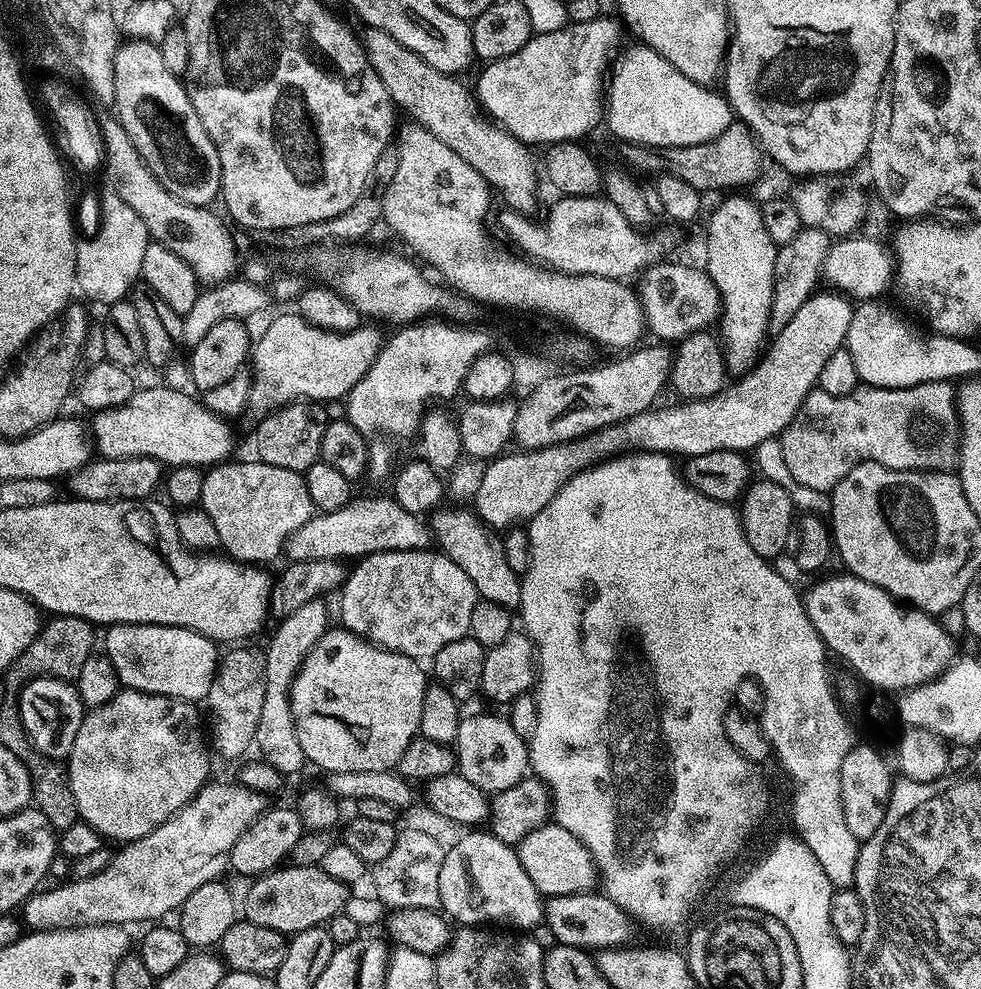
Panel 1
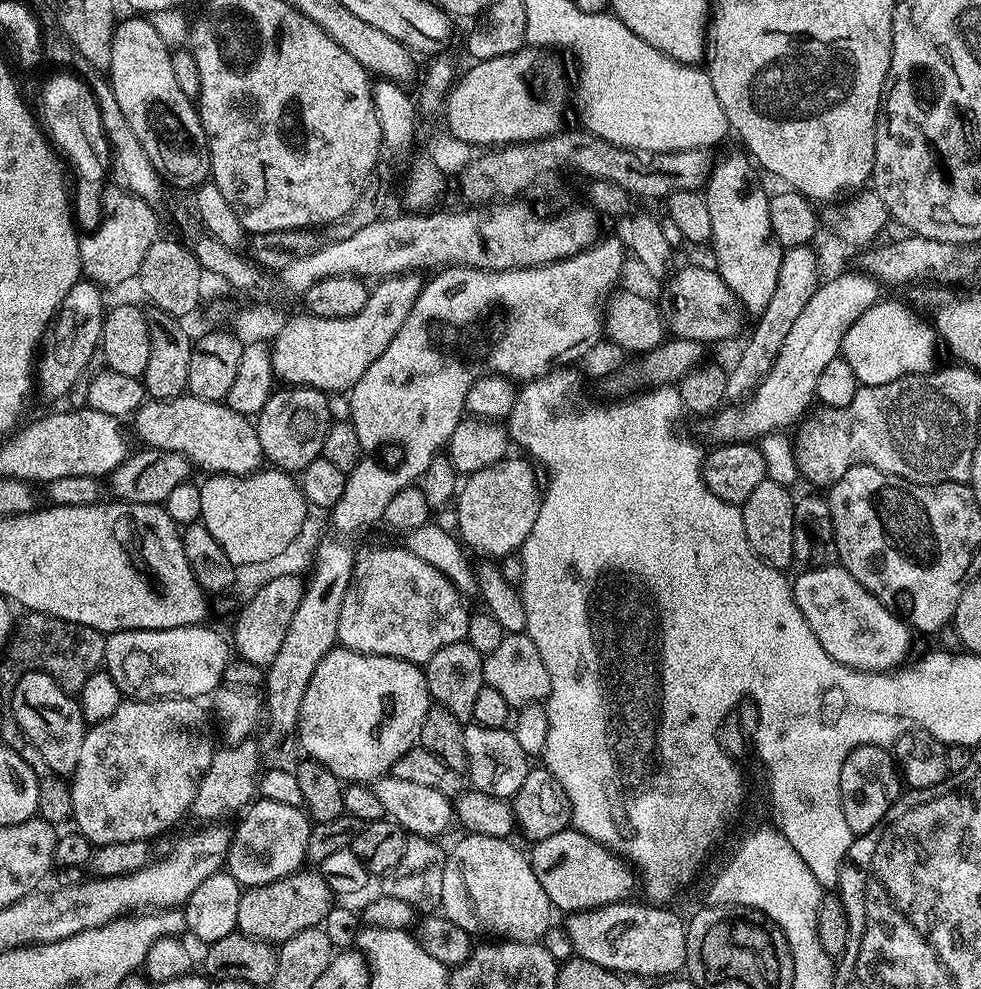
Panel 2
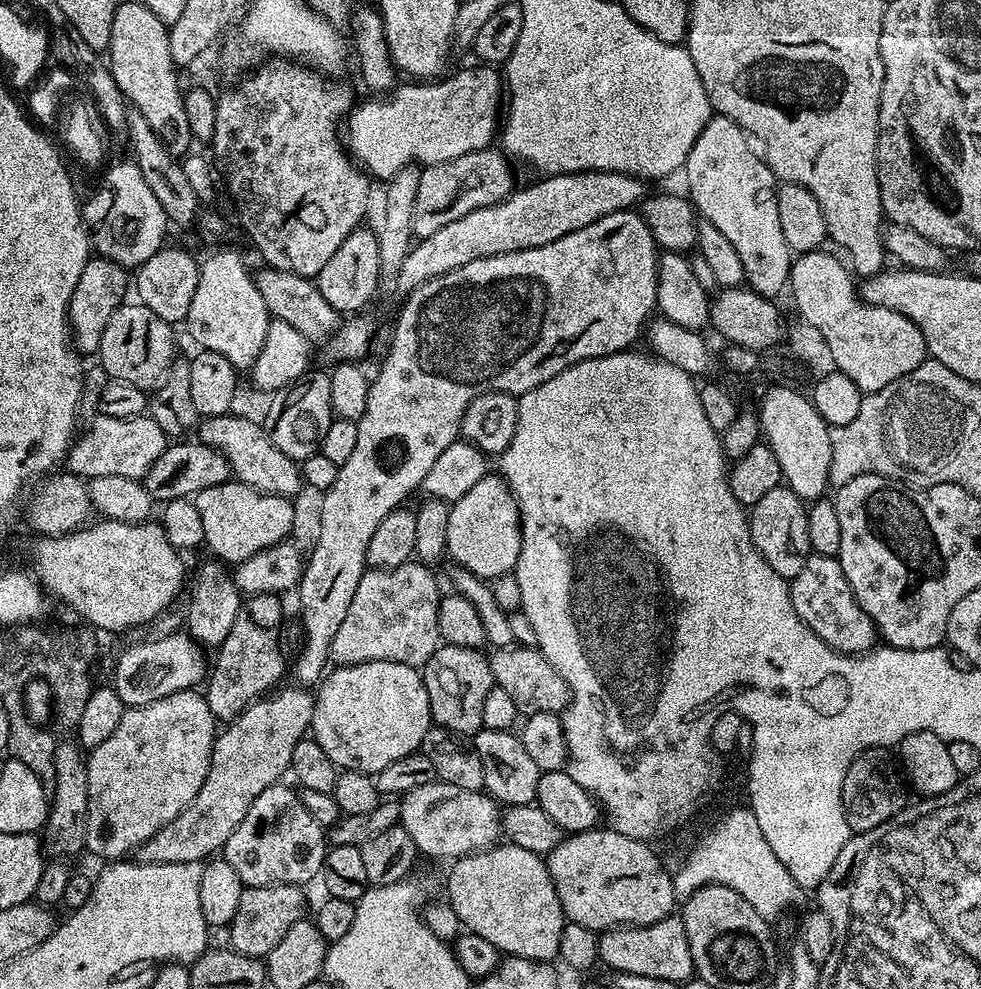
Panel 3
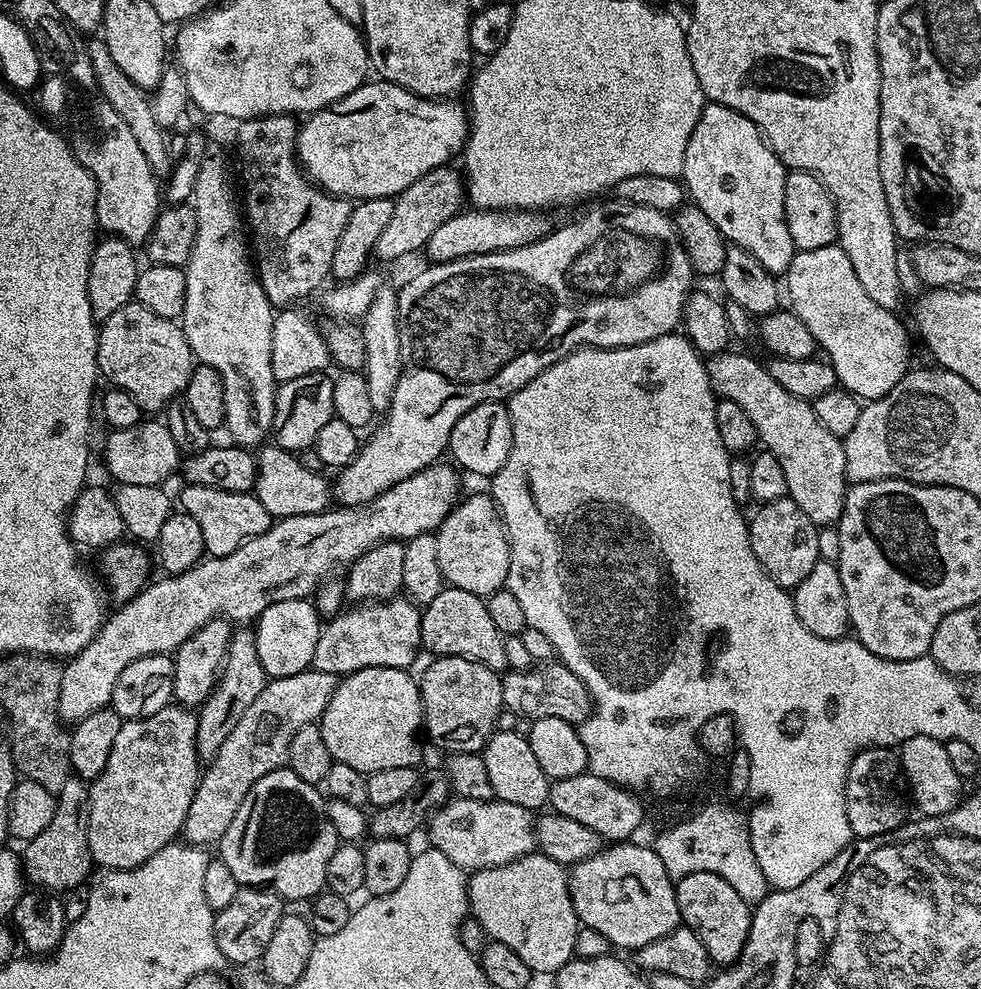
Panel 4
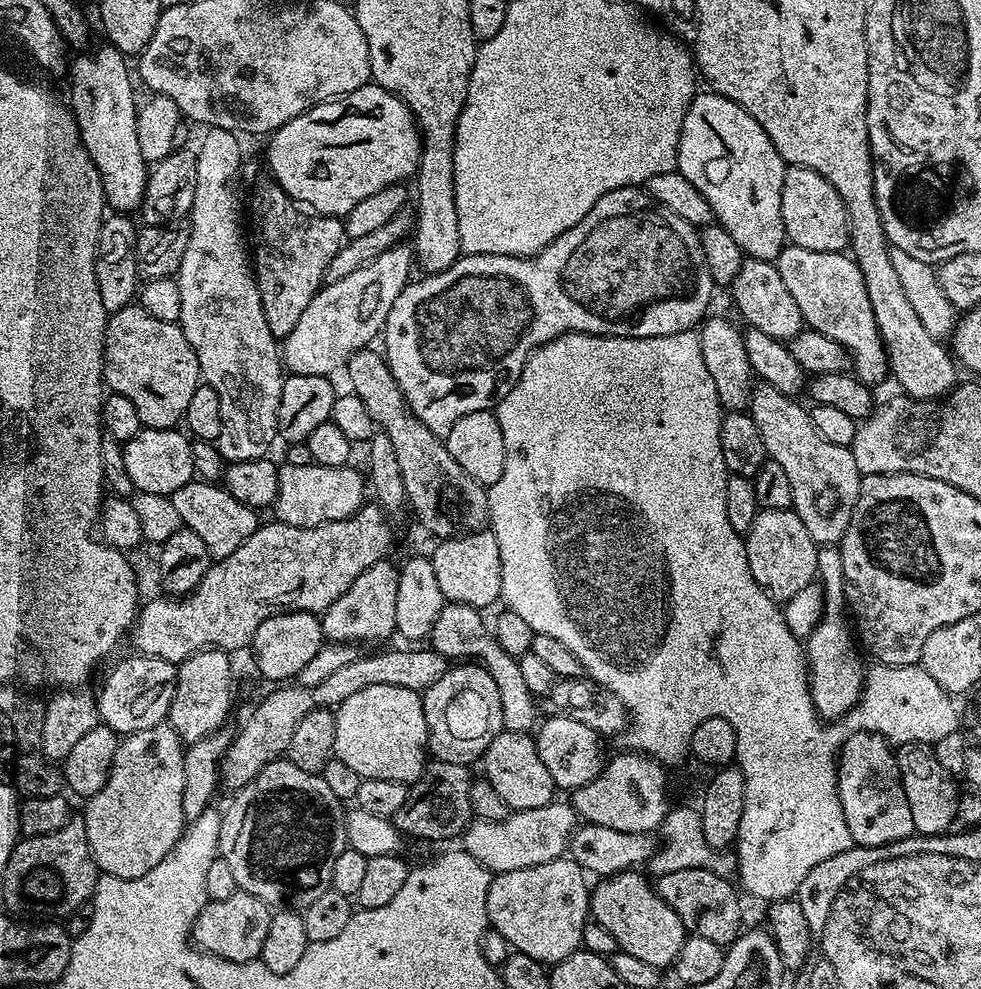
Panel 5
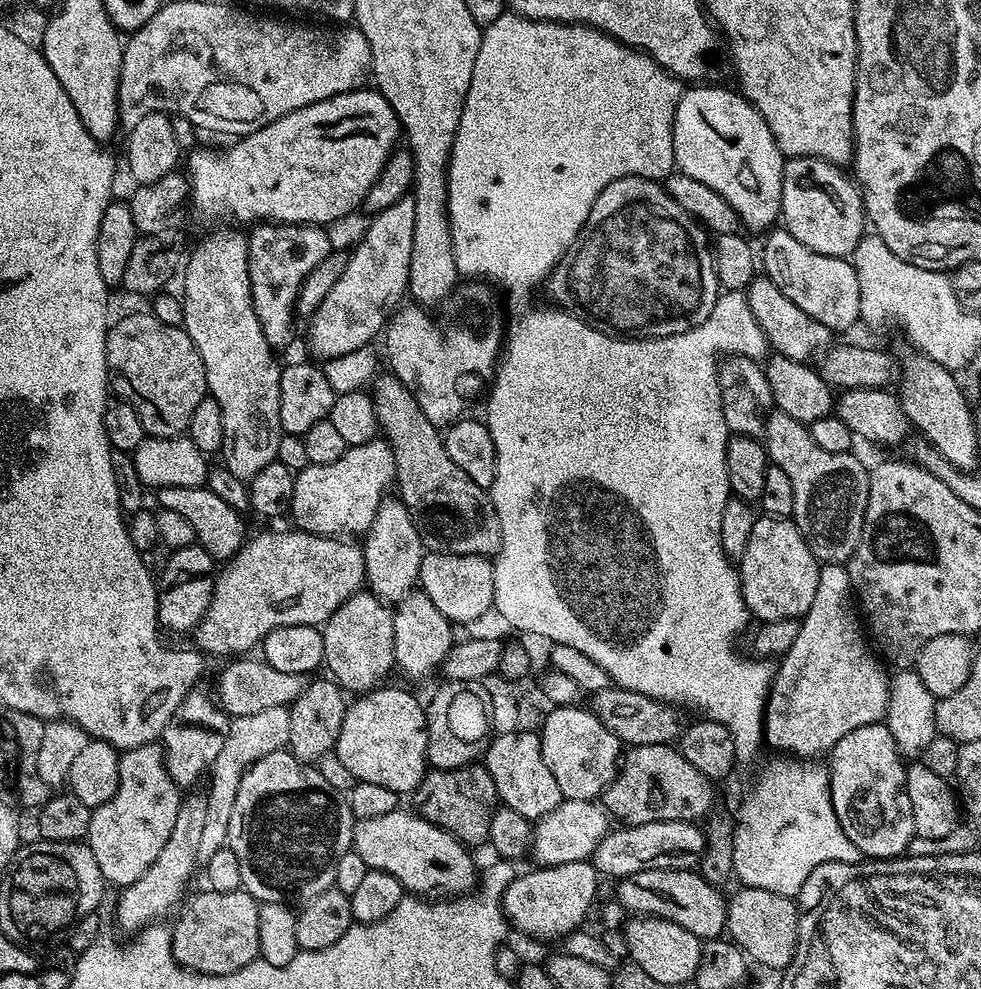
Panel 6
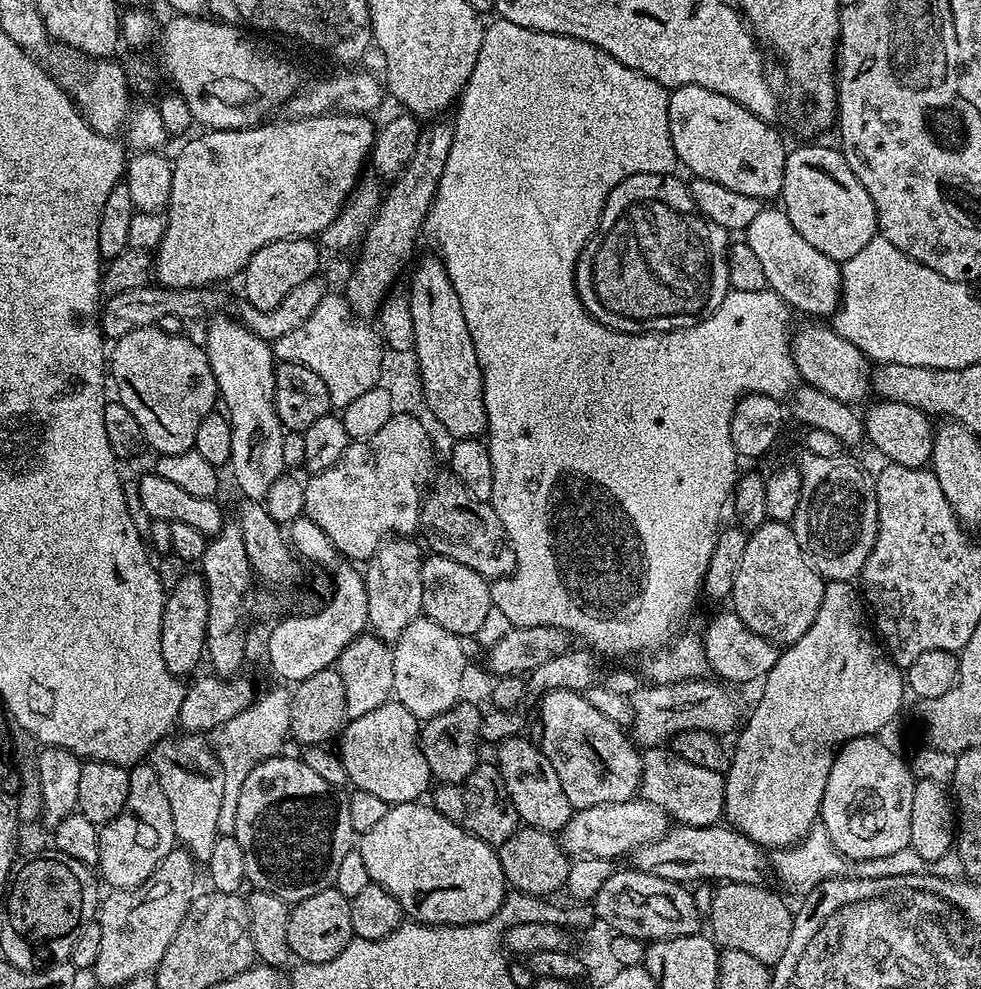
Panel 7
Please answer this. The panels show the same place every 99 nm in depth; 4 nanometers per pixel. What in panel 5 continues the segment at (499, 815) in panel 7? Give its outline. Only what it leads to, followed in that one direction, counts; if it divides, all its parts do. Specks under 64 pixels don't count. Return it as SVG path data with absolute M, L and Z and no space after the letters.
M433 759L425 763L424 773L411 785L408 801L398 814L391 818L401 837L413 836L416 840L452 840L463 837L474 817L470 802L470 786L474 779L473 769L458 762L442 762Z

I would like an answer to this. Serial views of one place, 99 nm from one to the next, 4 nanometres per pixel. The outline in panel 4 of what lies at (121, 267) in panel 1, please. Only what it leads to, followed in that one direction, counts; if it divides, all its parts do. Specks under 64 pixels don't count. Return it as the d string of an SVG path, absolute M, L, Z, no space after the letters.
M103 102L97 104L96 113L92 116L96 123L92 136L80 136L76 141L73 139L70 147L80 165L88 169L96 180L97 225L103 231L105 228L108 236L140 246L148 239L162 211L162 188L159 183L156 185L157 177L150 162L146 162L146 154L142 154L122 114Z

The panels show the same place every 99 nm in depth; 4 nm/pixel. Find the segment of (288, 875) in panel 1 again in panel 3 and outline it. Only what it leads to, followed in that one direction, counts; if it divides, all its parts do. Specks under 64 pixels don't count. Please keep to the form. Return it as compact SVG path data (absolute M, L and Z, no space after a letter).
M267 884L257 888L245 887L242 898L238 898L238 910L226 929L227 943L238 954L266 958L294 922L305 919L304 891L298 884Z

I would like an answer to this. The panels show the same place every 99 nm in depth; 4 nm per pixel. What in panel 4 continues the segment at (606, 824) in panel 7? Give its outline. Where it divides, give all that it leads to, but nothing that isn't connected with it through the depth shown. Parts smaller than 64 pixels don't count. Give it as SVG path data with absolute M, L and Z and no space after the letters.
M495 798L487 802L449 799L448 803L428 817L427 832L427 843L442 850L450 862L465 870L502 866L528 855L537 847L533 813L522 806L514 806L514 802Z

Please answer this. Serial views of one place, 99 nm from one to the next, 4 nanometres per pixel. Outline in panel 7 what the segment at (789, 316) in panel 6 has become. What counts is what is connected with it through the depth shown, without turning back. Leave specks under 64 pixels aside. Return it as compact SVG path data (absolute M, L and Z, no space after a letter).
M804 323L808 324L802 325L797 332L795 329L790 336L792 357L794 358L797 377L805 385L816 387L822 393L828 394L830 398L837 399L838 402L851 406L859 406L858 404L862 403L867 396L870 396L870 361L868 357L862 354L862 350L858 350L858 346L854 346L854 342L842 338L842 334L838 334L835 328L829 326L827 323Z

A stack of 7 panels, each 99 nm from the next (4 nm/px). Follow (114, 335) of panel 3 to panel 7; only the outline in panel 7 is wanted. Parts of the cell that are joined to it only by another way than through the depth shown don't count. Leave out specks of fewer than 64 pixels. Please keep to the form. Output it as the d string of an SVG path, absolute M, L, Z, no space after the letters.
M157 326L139 328L118 338L110 348L110 380L116 383L115 399L126 406L126 410L134 414L138 426L142 426L145 445L161 456L193 451L198 425L218 404L216 379L210 370L208 353L186 337L184 334L167 333Z

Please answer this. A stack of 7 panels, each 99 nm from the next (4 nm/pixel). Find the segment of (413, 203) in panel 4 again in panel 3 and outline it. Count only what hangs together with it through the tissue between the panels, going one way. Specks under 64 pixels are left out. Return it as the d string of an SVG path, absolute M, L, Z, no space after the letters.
M492 146L462 154L462 158L427 165L420 173L417 197L414 199L413 237L429 236L434 234L434 230L442 230L442 226L454 222L454 218L470 214L470 210L494 206L507 200L514 191L511 166L509 157Z

